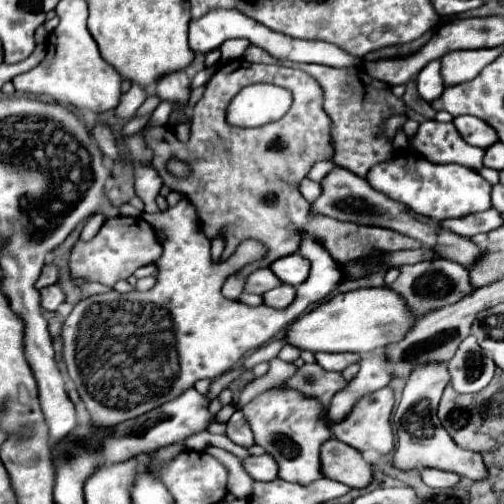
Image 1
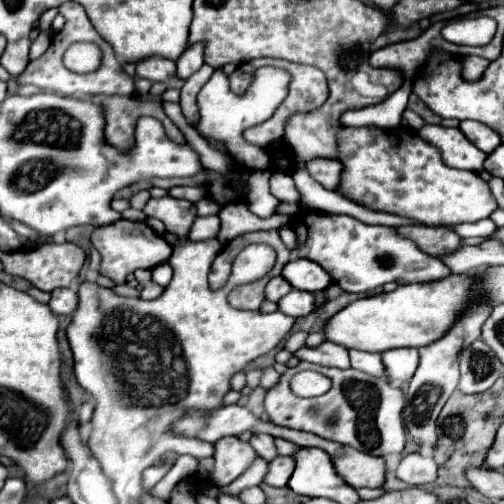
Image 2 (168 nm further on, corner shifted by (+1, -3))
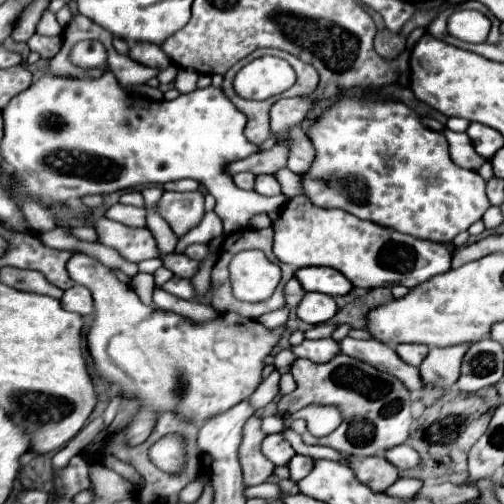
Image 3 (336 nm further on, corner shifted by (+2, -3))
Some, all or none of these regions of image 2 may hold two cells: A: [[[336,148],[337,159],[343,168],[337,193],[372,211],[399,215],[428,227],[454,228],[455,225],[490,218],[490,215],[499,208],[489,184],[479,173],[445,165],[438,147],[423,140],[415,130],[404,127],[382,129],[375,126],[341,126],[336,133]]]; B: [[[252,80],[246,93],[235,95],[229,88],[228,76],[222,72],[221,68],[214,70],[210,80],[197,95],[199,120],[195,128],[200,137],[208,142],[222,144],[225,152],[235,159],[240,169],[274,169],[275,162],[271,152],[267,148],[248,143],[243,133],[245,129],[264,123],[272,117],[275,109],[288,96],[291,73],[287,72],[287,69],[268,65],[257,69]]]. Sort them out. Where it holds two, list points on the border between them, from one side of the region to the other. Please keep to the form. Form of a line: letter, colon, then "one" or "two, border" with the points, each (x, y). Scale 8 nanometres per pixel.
A: one
B: one

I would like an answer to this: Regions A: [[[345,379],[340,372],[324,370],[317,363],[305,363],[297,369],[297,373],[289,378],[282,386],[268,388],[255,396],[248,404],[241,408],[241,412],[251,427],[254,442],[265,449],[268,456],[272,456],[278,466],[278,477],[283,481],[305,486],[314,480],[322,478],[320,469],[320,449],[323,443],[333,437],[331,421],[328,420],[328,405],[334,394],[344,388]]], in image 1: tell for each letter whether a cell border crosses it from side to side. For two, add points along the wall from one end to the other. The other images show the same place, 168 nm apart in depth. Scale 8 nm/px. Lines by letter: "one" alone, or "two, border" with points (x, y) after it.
A: two, border (281, 386), (299, 389), (307, 396), (313, 396), (326, 408)

